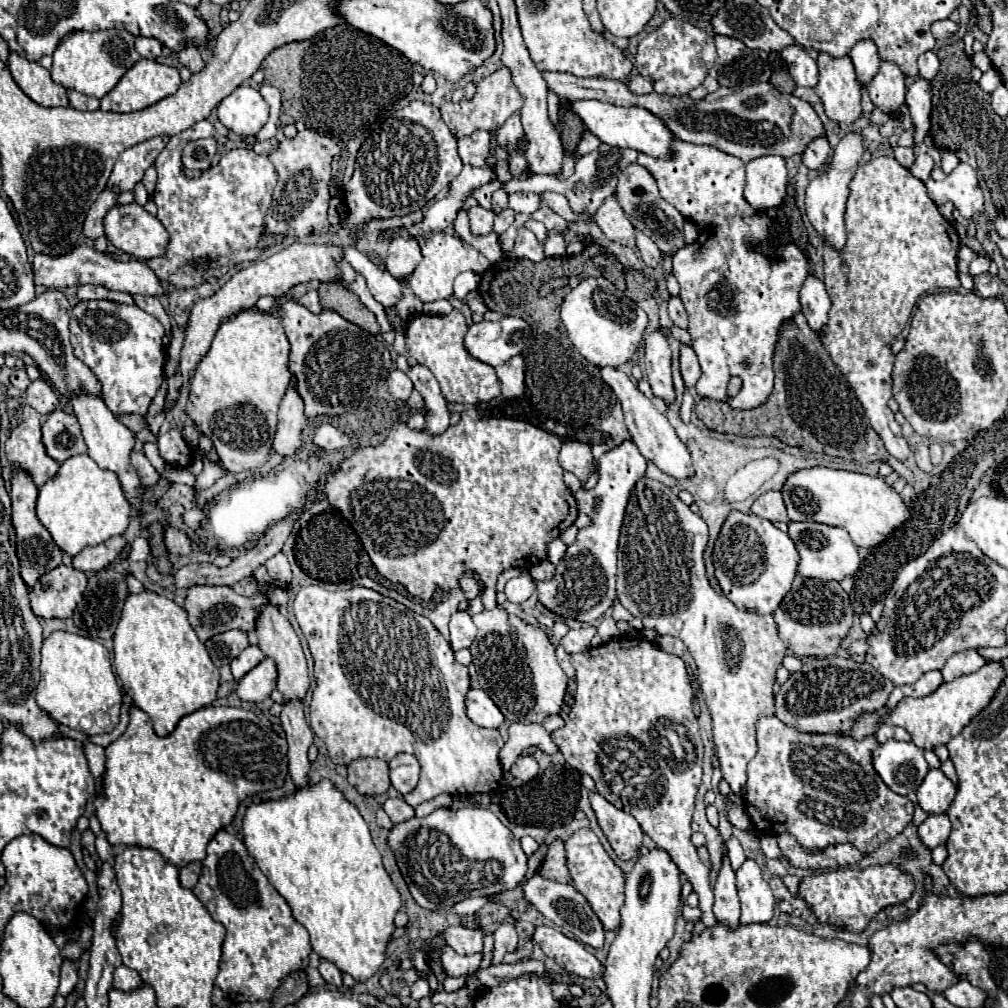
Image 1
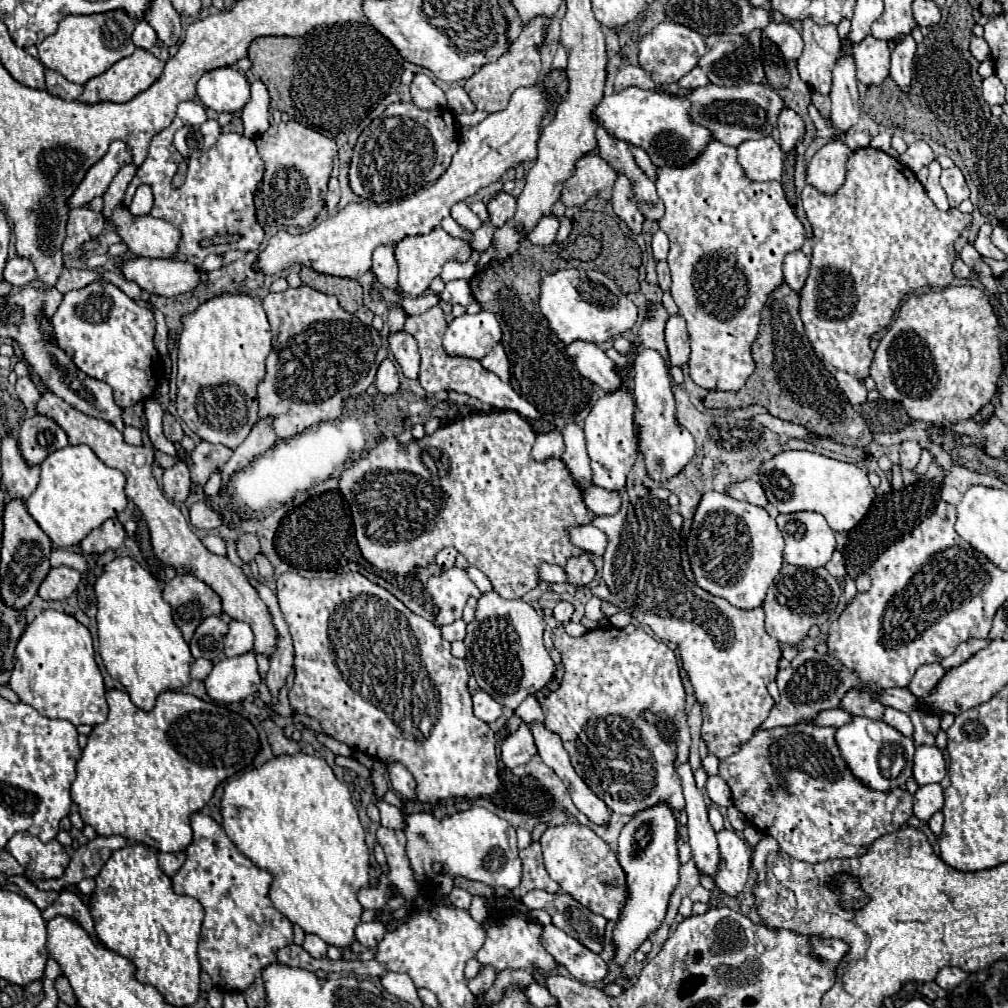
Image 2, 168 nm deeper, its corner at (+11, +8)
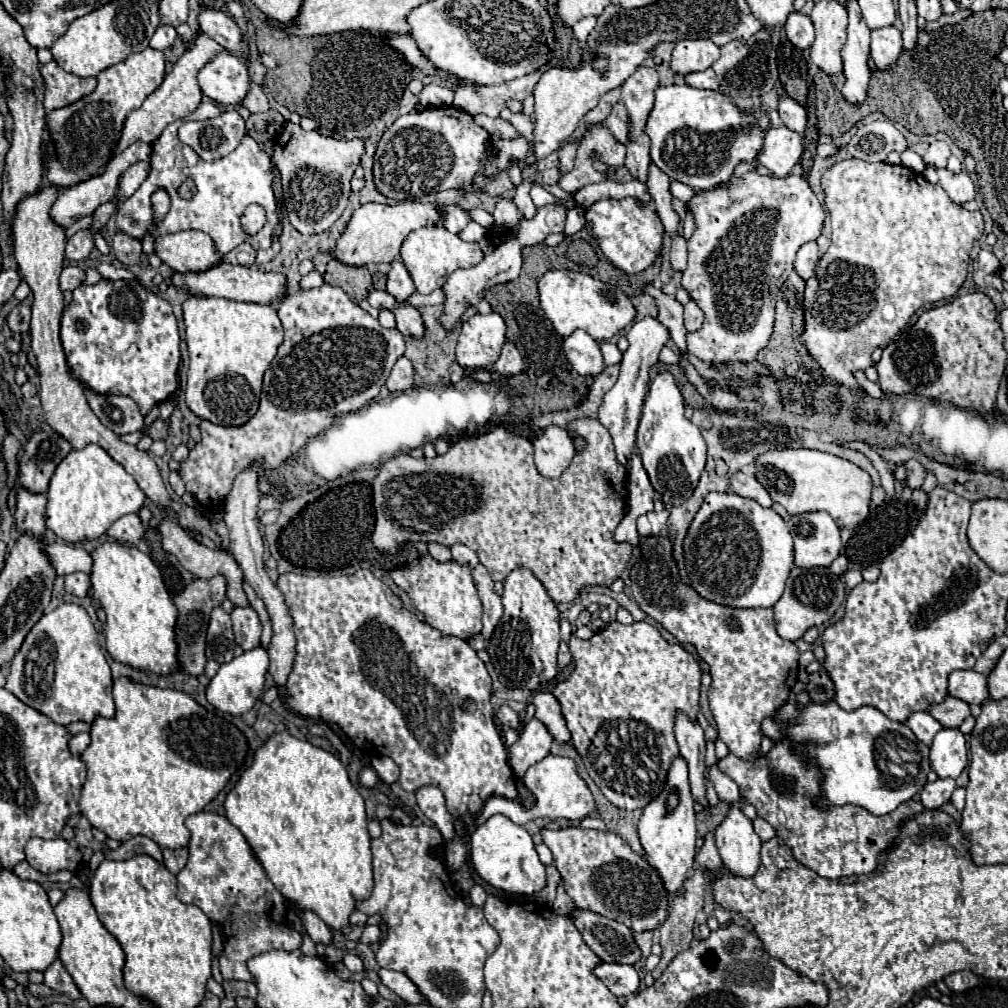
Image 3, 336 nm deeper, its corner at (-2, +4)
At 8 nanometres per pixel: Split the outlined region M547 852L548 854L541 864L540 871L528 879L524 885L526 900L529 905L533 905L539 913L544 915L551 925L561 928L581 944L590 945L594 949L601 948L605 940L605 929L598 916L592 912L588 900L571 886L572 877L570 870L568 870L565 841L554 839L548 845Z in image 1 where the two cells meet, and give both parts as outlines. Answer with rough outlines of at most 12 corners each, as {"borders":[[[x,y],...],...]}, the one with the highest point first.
{"borders":[[[554,839],[540,867],[540,875],[572,884],[565,841]],[[538,872],[529,905],[551,925],[594,949],[605,929],[584,895]]]}

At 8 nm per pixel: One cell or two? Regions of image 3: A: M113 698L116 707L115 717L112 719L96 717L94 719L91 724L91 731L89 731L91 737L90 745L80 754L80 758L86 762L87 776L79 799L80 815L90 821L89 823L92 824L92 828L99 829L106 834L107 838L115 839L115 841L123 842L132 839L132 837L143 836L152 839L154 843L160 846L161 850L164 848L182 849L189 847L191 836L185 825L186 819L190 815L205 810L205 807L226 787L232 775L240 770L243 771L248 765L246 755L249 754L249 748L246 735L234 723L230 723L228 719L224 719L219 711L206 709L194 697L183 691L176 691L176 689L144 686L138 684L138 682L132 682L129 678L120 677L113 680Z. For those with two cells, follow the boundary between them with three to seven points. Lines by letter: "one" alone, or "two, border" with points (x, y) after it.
A: one

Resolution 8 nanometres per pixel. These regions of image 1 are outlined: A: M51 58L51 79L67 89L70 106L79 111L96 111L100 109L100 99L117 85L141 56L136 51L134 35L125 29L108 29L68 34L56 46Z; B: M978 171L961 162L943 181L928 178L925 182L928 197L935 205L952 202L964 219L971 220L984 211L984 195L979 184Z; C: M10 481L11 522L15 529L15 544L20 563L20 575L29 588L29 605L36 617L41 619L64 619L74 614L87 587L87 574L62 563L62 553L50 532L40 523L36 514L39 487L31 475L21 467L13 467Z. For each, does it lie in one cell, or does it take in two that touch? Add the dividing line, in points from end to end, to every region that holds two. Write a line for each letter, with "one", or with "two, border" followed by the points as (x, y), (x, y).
A: two, border (67, 90), (77, 90), (99, 99)
B: one
C: two, border (61, 564), (44, 572), (29, 588)

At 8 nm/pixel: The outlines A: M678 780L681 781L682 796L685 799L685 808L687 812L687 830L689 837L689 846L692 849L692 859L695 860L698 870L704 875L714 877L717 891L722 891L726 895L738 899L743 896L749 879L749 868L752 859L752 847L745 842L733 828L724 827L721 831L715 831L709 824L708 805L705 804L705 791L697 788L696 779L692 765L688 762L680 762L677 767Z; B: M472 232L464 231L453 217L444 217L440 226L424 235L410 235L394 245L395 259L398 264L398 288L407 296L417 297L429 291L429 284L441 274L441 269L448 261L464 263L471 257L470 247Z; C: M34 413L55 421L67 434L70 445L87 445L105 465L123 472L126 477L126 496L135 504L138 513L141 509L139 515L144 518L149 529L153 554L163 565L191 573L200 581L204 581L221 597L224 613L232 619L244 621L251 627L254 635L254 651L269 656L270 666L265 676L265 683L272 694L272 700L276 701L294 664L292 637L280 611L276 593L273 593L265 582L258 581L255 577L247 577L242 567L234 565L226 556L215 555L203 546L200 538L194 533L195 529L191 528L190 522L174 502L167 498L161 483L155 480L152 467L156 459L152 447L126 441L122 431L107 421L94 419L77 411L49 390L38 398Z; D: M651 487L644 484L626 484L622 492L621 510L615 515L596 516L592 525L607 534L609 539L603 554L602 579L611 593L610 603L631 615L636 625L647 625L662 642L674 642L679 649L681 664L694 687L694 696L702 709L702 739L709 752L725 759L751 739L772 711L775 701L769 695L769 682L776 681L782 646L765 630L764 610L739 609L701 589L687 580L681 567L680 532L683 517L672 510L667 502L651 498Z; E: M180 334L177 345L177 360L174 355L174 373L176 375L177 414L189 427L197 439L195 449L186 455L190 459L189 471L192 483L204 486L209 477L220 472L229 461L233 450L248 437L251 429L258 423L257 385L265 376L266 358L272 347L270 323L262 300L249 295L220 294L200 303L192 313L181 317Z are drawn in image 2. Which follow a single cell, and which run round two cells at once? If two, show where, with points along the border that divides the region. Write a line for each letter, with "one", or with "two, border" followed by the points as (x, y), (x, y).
A: two, border (716, 831), (713, 835), (716, 839), (719, 860), (713, 872), (714, 876)
B: two, border (440, 225), (451, 235), (464, 238), (469, 242)
C: two, border (248, 577), (248, 582), (255, 589), (272, 622), (274, 645), (269, 656)
D: one
E: two, border (197, 439), (225, 444), (232, 450)

